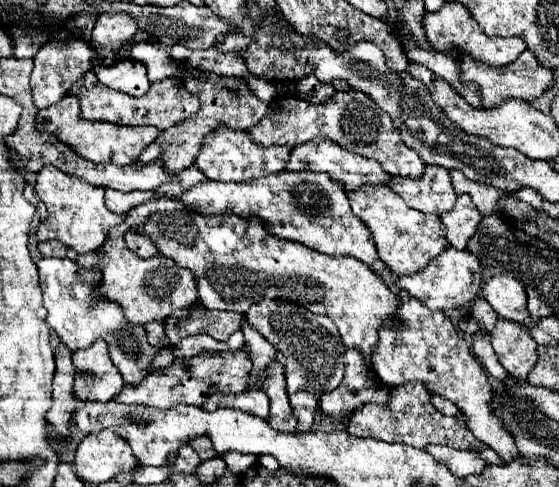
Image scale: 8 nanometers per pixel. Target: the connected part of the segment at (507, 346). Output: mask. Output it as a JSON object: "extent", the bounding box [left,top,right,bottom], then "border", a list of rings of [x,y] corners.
{"extent":[490,317,538,379],"border":[[[500,317],[490,337],[502,367],[512,377],[526,379],[526,375],[532,371],[532,367],[538,361],[538,353],[536,353],[538,343],[530,337],[530,333],[518,323]]]}

